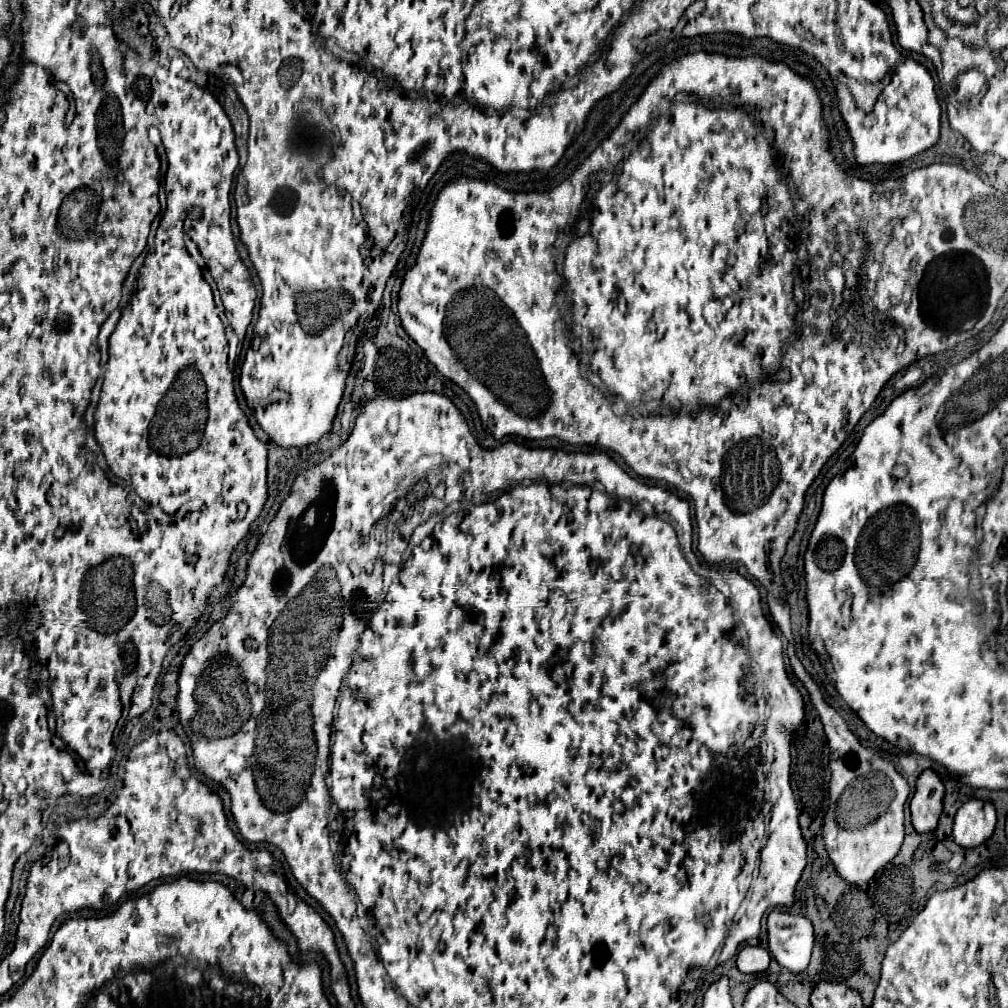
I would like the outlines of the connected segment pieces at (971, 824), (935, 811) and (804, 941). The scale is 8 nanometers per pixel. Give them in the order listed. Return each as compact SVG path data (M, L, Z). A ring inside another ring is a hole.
M971 798L957 810L953 840L963 848L979 846L993 834L995 824L997 824L997 812L993 802Z
M925 770L917 780L917 790L911 798L911 818L917 832L929 832L937 828L943 812L945 784L935 770Z
M773 910L767 918L771 956L791 972L803 972L813 950L813 924L799 914Z

